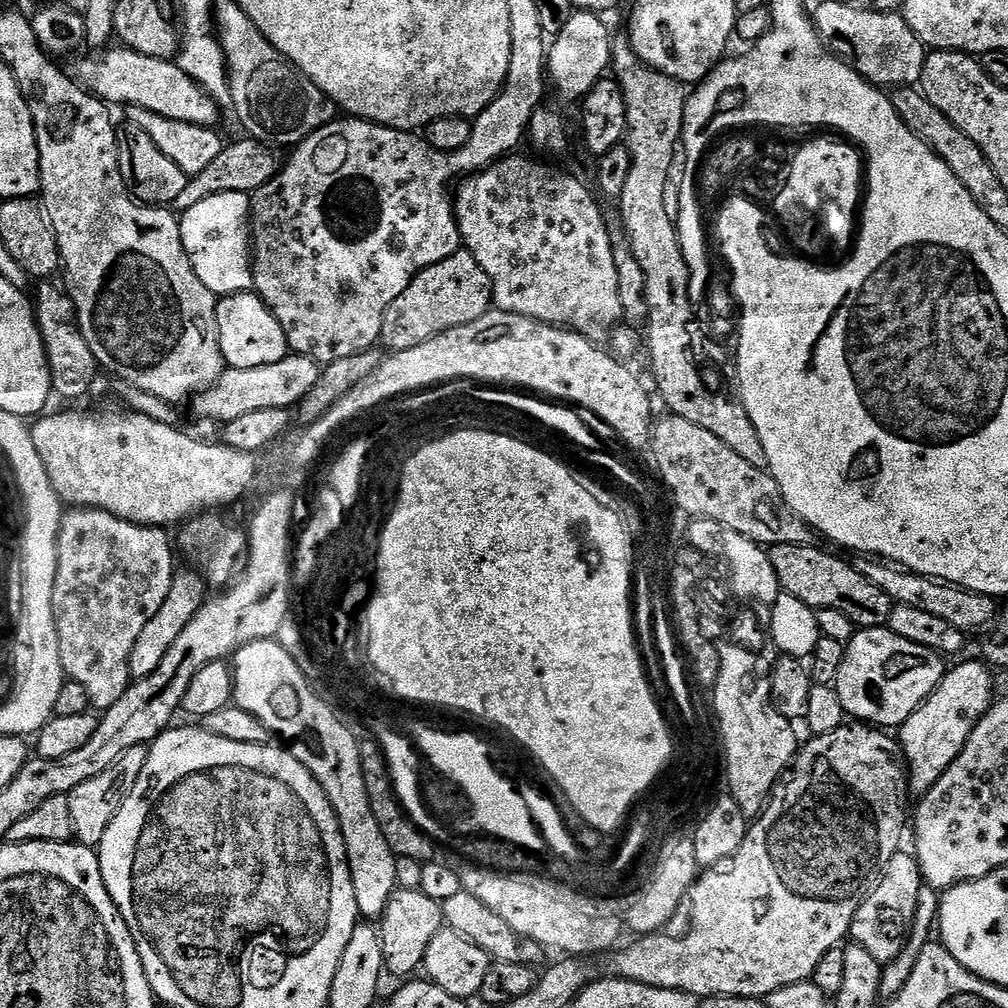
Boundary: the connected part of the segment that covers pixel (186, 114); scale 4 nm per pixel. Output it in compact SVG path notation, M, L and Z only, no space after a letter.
M116 46L108 51L100 54L105 56L100 56L97 60L82 61L80 76L78 75L79 83L105 104L124 104L128 108L150 110L154 114L162 114L162 118L203 128L216 128L219 125L221 109L216 101L186 75L179 63L150 58L123 46Z

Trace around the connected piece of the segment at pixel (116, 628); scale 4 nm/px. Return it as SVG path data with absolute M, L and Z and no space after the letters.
M78 508L69 511L60 521L58 574L54 578L54 622L58 630L58 654L65 677L68 680L78 682L78 686L83 686L86 689L88 703L93 709L106 710L110 706L114 706L114 702L118 702L118 698L122 698L122 694L126 694L128 685L132 680L130 650L134 650L134 642L138 642L138 636L142 634L146 622L150 622L150 618L154 618L154 614L158 614L158 610L162 610L162 604L166 602L170 594L170 586L174 575L174 567L172 568L172 548L174 552L174 544L173 541L172 544L168 541L168 534L165 529L153 528L146 524L132 524L129 520L123 520L114 514L103 512L97 508Z

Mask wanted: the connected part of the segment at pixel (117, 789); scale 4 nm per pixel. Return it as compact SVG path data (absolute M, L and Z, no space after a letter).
M139 744L134 750L126 750L114 766L102 770L102 774L94 774L90 782L82 782L82 786L74 786L74 790L68 793L68 805L70 806L70 822L72 823L72 835L75 843L84 844L93 850L99 849L102 838L106 838L106 830L110 822L118 814L122 802L134 790L134 782L138 782L138 774L142 774L142 766L146 766L149 745Z

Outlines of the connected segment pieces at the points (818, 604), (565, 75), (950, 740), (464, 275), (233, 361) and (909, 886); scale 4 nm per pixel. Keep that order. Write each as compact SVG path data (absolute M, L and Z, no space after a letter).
M773 544L767 549L770 566L774 566L774 574L778 574L781 589L793 601L796 599L798 603L805 604L809 610L842 610L846 618L856 623L857 629L885 627L894 607L886 590L878 590L878 586L862 578L855 563L847 564L846 561L816 547L812 544Z
M573 11L570 22L566 22L551 41L546 76L551 87L552 84L556 87L557 94L568 100L583 101L590 89L609 71L614 40L608 37L608 28L600 20L603 19L597 13Z
M983 659L980 660L968 660L957 668L949 667L940 685L921 702L918 710L914 710L914 714L910 714L910 718L906 718L906 722L900 725L898 743L900 751L904 753L904 762L908 770L908 786L913 793L923 794L935 786L938 778L942 778L942 774L954 762L954 758L960 756L960 751L966 746L976 724L991 710L994 697L997 695L996 684L992 681L993 669Z
M461 250L450 254L450 258L442 258L442 262L434 262L434 266L426 266L390 302L382 318L379 343L385 344L389 353L410 350L410 346L418 346L446 330L482 318L492 307L492 284L488 275L467 250Z
M255 291L235 292L229 296L222 296L216 302L216 321L218 322L218 338L220 352L224 355L224 363L228 368L250 370L258 366L270 366L270 362L282 362L282 358L289 355L288 339L274 314Z
M907 850L896 852L894 858L890 858L890 862L886 862L886 866L880 871L874 887L867 893L866 898L861 900L860 909L852 919L851 939L860 944L862 950L866 950L882 966L898 958L898 954L902 954L902 950L908 945L908 934L912 931L912 923L918 910L918 894L925 887L915 855Z

